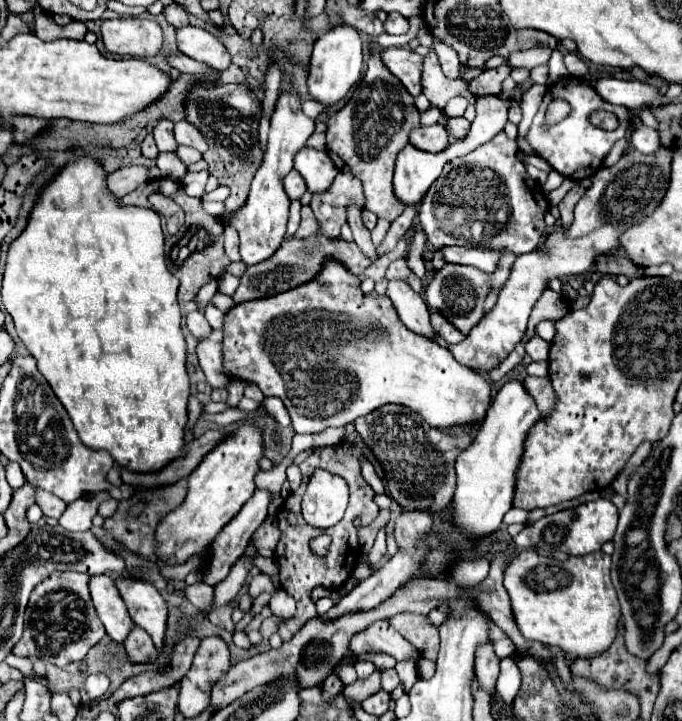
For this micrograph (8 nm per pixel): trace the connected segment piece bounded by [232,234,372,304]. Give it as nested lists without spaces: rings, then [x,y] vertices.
[[[314,234],[308,238],[286,238],[282,242],[280,250],[276,250],[276,254],[272,258],[256,264],[256,266],[248,266],[248,270],[244,272],[240,286],[232,298],[236,304],[240,304],[246,300],[266,298],[266,296],[274,296],[274,294],[280,294],[284,290],[296,288],[298,284],[304,284],[318,274],[324,258],[336,258],[336,260],[344,262],[354,274],[362,274],[372,264],[372,260],[368,256],[364,256],[364,252],[356,246],[356,242],[346,242],[342,238],[330,240],[330,238],[320,236],[320,234]]]

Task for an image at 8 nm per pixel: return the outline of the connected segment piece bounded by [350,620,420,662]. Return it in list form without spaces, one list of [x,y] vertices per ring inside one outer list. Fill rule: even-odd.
[[[378,620],[366,630],[354,634],[350,640],[350,652],[354,652],[356,656],[362,652],[386,652],[398,662],[410,656],[414,658],[414,662],[418,662],[420,658],[420,654],[414,652],[414,646],[406,642],[396,630],[392,630],[392,626],[386,620]]]

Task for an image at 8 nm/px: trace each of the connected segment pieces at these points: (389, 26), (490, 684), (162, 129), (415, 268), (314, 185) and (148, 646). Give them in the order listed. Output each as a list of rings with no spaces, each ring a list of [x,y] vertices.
[[[390,12],[388,20],[384,22],[384,30],[388,34],[406,34],[408,32],[408,20],[398,12]]]
[[[480,646],[476,650],[476,680],[480,690],[488,692],[490,696],[496,694],[496,680],[498,680],[498,658],[492,646]]]
[[[160,118],[158,124],[156,124],[154,130],[152,130],[154,140],[156,140],[156,146],[158,146],[160,152],[168,152],[168,150],[174,152],[174,150],[178,148],[178,144],[176,144],[176,140],[174,140],[174,134],[172,134],[172,126],[174,126],[172,120]]]
[[[416,232],[414,240],[412,240],[412,244],[410,244],[410,252],[408,252],[408,256],[406,256],[410,270],[412,270],[416,276],[420,276],[420,278],[426,274],[424,258],[422,258],[424,242],[426,242],[426,234],[424,234],[424,232]]]
[[[306,146],[296,152],[294,168],[306,180],[308,190],[312,194],[326,190],[332,184],[332,178],[336,178],[336,174],[338,174],[334,162],[330,160],[330,156],[326,152],[306,148]]]
[[[136,624],[130,630],[128,638],[124,640],[124,646],[132,662],[152,662],[156,658],[156,648],[152,644],[152,638],[146,634],[146,630],[142,630]]]

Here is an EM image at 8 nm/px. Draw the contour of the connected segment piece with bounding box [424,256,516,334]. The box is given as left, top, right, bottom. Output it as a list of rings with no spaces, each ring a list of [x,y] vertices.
[[[504,256],[500,262],[500,268],[492,274],[482,272],[472,266],[462,266],[462,264],[444,264],[444,268],[434,272],[432,282],[424,288],[424,298],[426,304],[432,310],[438,310],[448,322],[452,322],[462,334],[468,334],[468,330],[484,316],[484,302],[490,292],[500,290],[500,286],[508,280],[508,272],[516,256]]]

